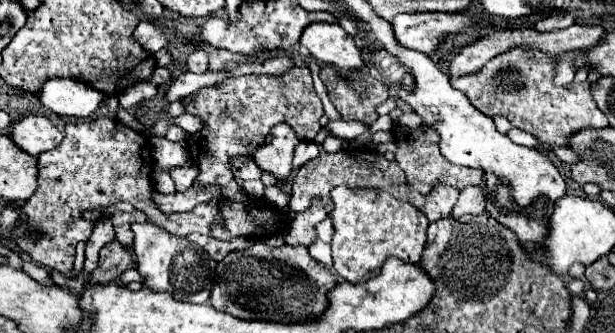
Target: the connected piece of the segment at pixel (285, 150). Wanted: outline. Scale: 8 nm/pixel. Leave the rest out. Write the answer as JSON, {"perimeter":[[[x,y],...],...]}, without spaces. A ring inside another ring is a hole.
{"perimeter":[[[278,123],[270,133],[266,135],[266,141],[258,151],[254,151],[252,159],[258,163],[262,171],[270,171],[278,177],[278,181],[284,181],[292,171],[292,157],[294,149],[300,143],[294,129],[286,123]]]}

